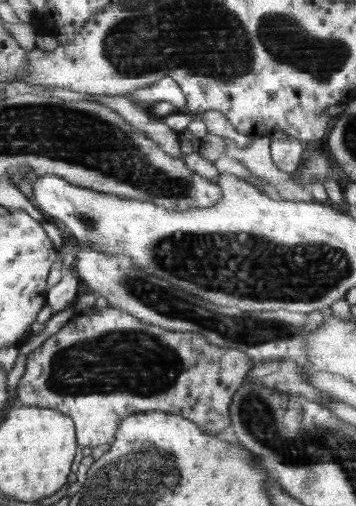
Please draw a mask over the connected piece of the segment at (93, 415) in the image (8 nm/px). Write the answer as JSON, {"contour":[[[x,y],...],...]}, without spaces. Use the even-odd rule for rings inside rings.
{"contour":[[[110,306],[106,310],[94,310],[91,314],[82,314],[73,317],[61,331],[49,337],[44,344],[33,350],[27,357],[27,373],[21,378],[21,382],[17,385],[17,398],[27,407],[43,407],[55,409],[64,412],[76,423],[76,434],[78,444],[83,447],[97,449],[104,444],[112,444],[115,441],[121,422],[130,415],[148,412],[151,410],[161,410],[163,412],[183,415],[187,419],[193,420],[199,427],[204,428],[205,432],[212,434],[221,433],[223,429],[227,429],[232,425],[232,403],[234,395],[240,390],[240,387],[247,382],[247,377],[251,373],[255,362],[245,352],[236,350],[231,347],[223,347],[215,343],[211,343],[203,334],[193,332],[175,332],[167,328],[153,326],[144,323],[137,316],[132,316],[129,312],[118,309],[116,306]]]}

